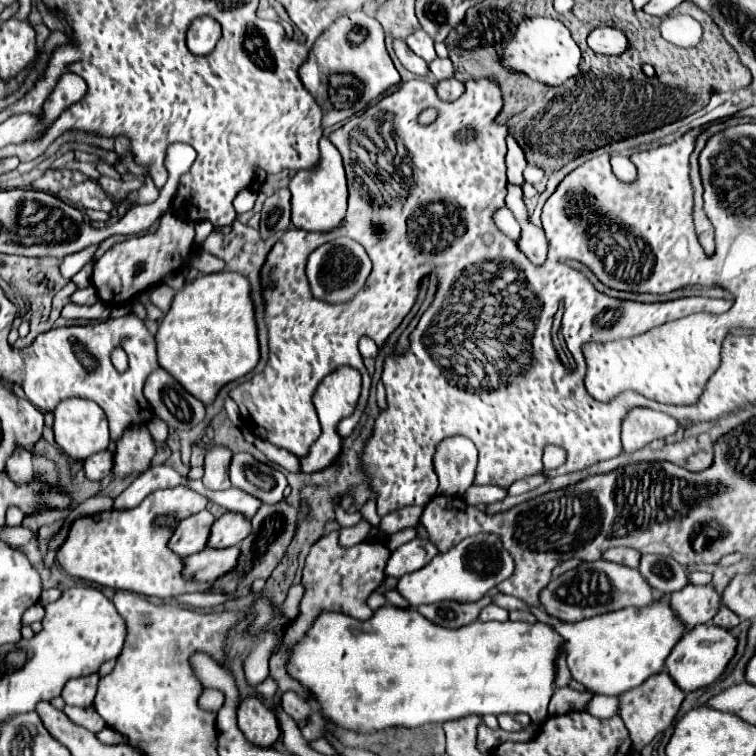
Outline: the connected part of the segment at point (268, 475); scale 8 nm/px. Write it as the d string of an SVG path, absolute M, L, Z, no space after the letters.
M238 452L230 464L230 480L232 486L260 498L266 504L276 504L284 496L284 488L288 486L286 476L280 470L274 470L272 466L258 462L248 452Z

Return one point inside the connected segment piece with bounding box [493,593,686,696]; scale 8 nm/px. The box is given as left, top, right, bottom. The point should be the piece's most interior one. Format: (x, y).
(610, 654)

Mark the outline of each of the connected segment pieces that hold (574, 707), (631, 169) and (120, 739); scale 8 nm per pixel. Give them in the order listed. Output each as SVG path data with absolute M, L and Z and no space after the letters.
M556 688L552 700L550 700L550 716L562 716L568 712L586 710L588 702L592 700L590 692L576 692L572 688Z
M612 156L610 158L610 164L612 164L612 172L616 174L616 178L620 182L634 182L636 180L636 166L632 164L632 160L628 156Z
M112 728L100 730L100 732L96 734L96 738L98 738L100 742L104 742L104 744L128 744L128 740L126 740L122 734L118 734L116 730L112 730Z

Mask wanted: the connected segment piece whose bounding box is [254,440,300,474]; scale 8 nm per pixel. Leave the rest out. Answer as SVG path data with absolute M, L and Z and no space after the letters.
M256 440L254 446L256 446L260 452L264 452L268 460L280 464L282 468L286 468L286 470L292 472L292 474L300 474L300 462L298 462L298 456L292 454L290 450L278 448L278 446L274 446L274 444L266 442L266 440Z

